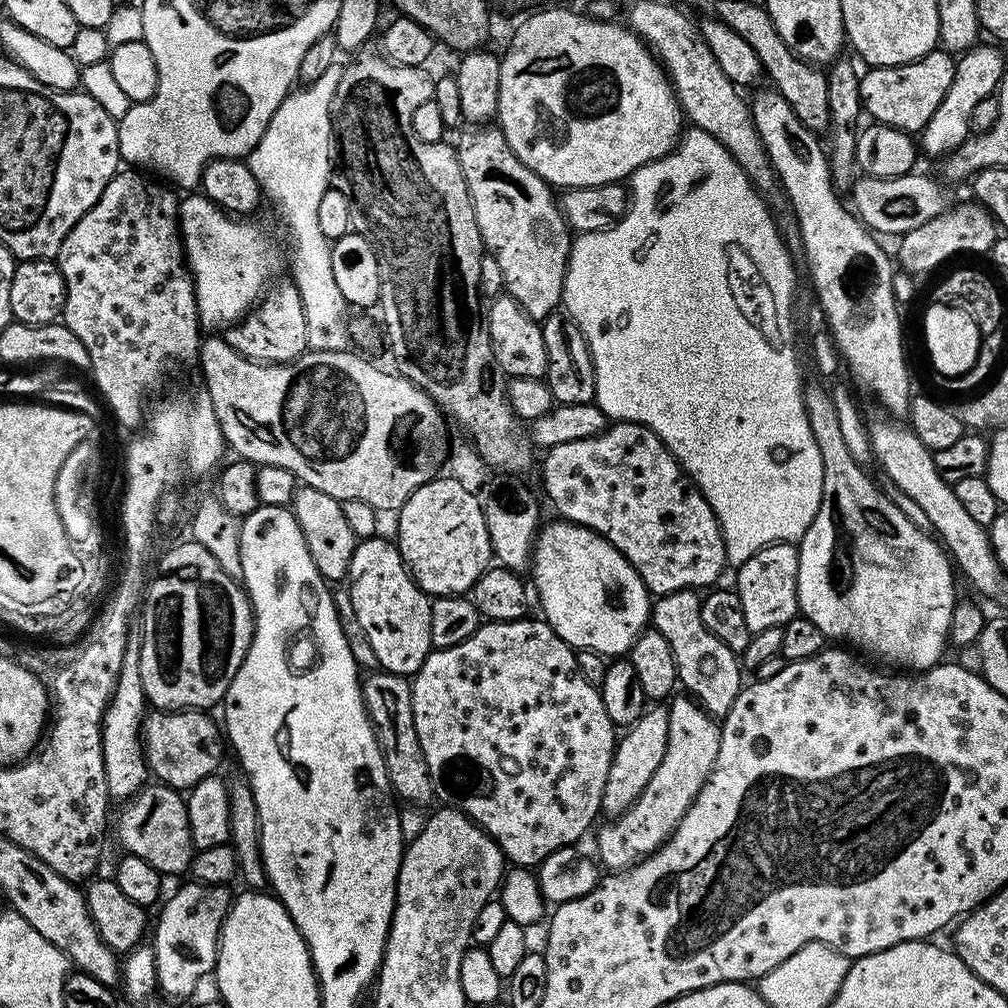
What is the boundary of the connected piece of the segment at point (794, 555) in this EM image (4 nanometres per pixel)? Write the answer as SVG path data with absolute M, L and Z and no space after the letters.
M781 542L779 544L767 544L765 548L759 548L745 564L735 569L736 584L734 591L738 598L742 598L742 611L746 617L746 626L750 630L770 630L770 626L783 628L786 622L790 622L798 615L800 603L798 602L798 548L795 543Z

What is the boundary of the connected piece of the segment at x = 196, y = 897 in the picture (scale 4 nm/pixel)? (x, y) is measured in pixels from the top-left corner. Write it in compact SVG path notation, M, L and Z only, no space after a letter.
M189 882L184 884L168 901L163 901L164 909L160 912L160 917L155 917L154 932L156 937L150 940L156 959L156 982L159 991L165 992L168 996L180 1000L183 996L188 996L200 984L203 976L211 977L216 966L216 955L220 949L220 927L224 924L224 919L228 913L234 896L228 893L228 888L223 884L205 884L199 882Z

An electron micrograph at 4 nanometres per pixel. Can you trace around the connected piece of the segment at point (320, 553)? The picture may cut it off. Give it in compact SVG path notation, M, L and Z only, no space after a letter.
M300 486L297 487L296 495L292 497L290 511L302 530L302 538L306 538L306 550L310 550L310 558L316 569L324 575L324 579L335 582L343 576L347 577L358 537L346 523L343 503L330 498L330 494L322 494L322 490Z

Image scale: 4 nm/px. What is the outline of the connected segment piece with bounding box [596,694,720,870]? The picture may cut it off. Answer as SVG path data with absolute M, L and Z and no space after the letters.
M677 695L675 700L676 704L667 705L670 738L662 766L654 770L654 778L646 782L646 790L642 790L639 798L621 816L615 817L614 822L608 822L596 836L596 848L600 851L599 863L603 867L605 864L608 870L627 870L645 856L657 852L670 839L672 832L682 822L686 810L690 810L695 802L696 795L704 789L718 758L720 724L717 717L709 714L687 695Z

